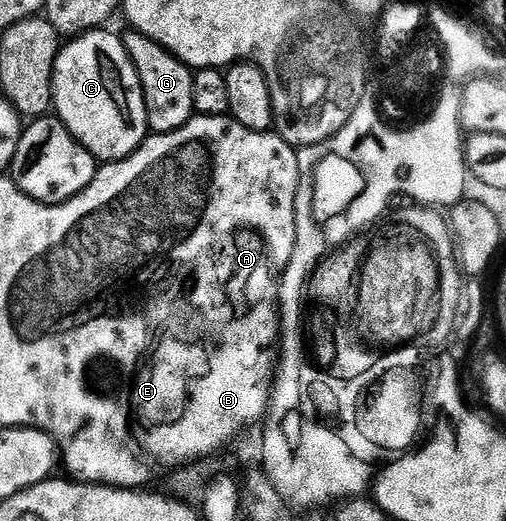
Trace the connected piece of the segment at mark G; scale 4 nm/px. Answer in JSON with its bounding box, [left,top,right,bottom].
[123,30,195,134]

